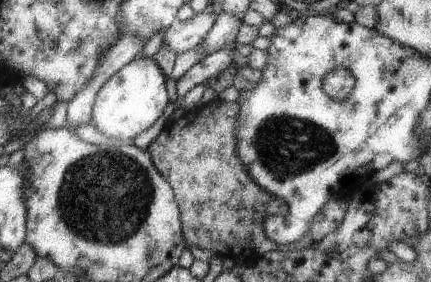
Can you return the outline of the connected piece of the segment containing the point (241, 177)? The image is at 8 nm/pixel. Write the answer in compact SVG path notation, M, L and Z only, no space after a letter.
M219 98L208 106L196 106L184 112L179 120L168 122L146 148L156 170L172 186L186 249L196 246L247 265L253 265L269 251L308 249L313 244L309 233L288 245L277 244L264 234L264 216L282 212L270 208L276 196L258 188L236 156L238 112L237 101L224 102Z

